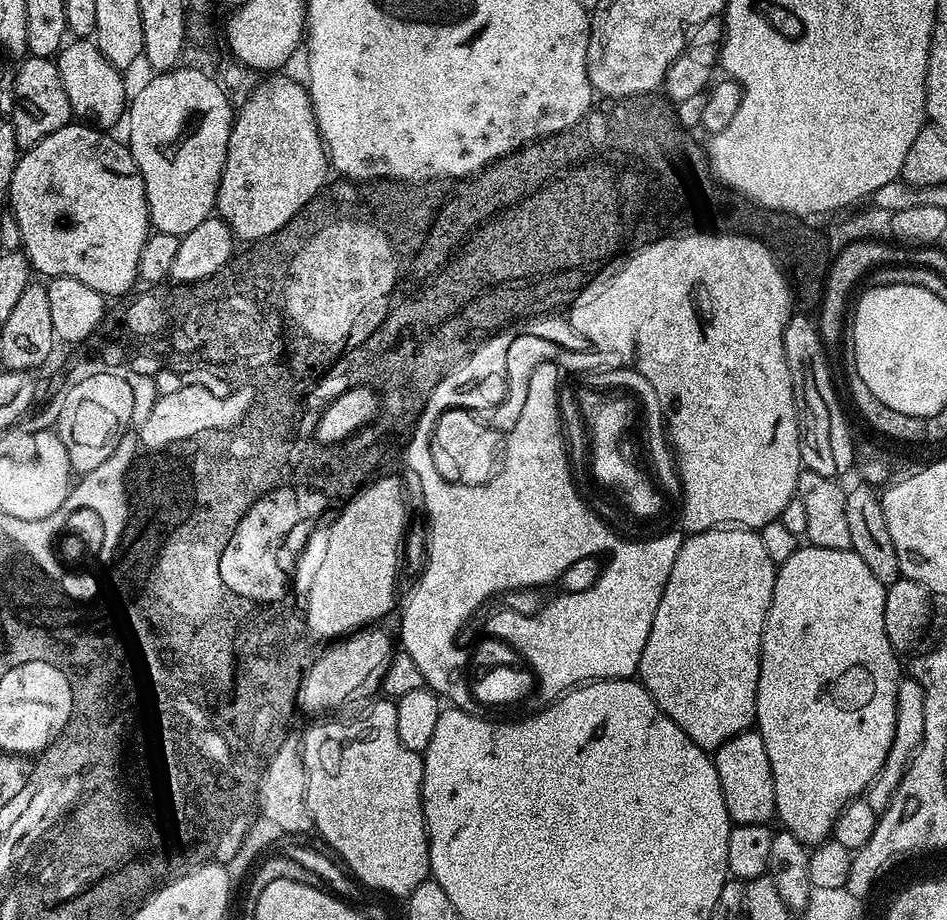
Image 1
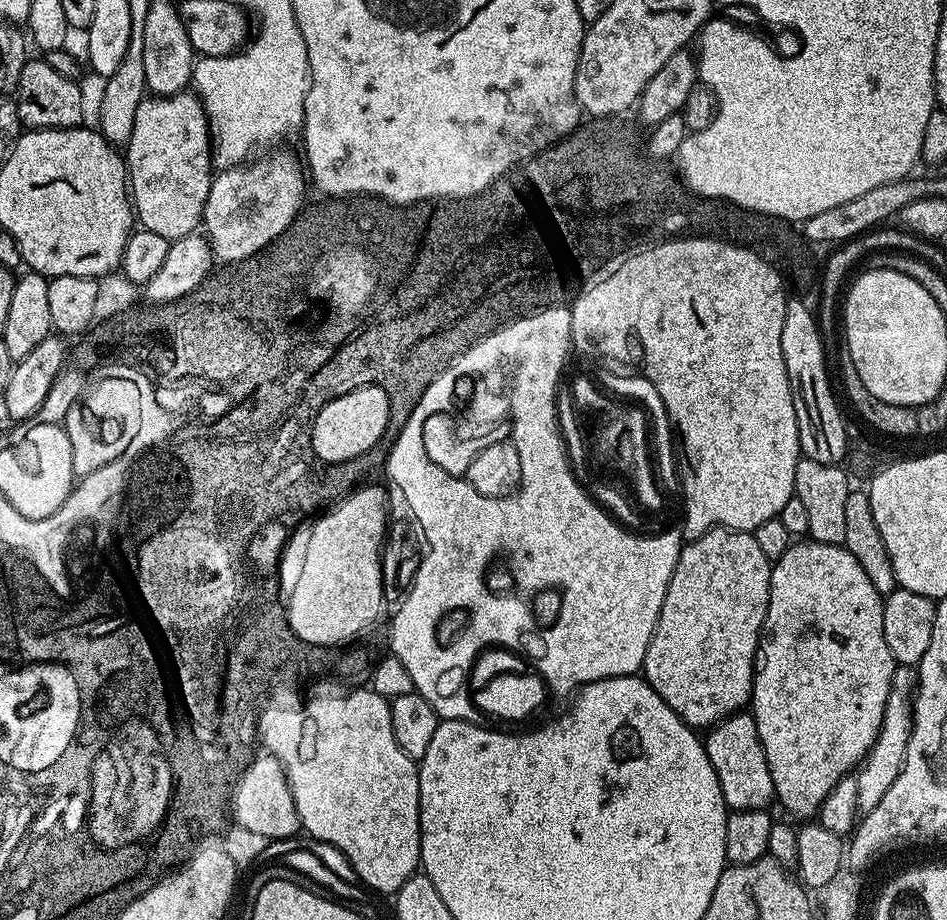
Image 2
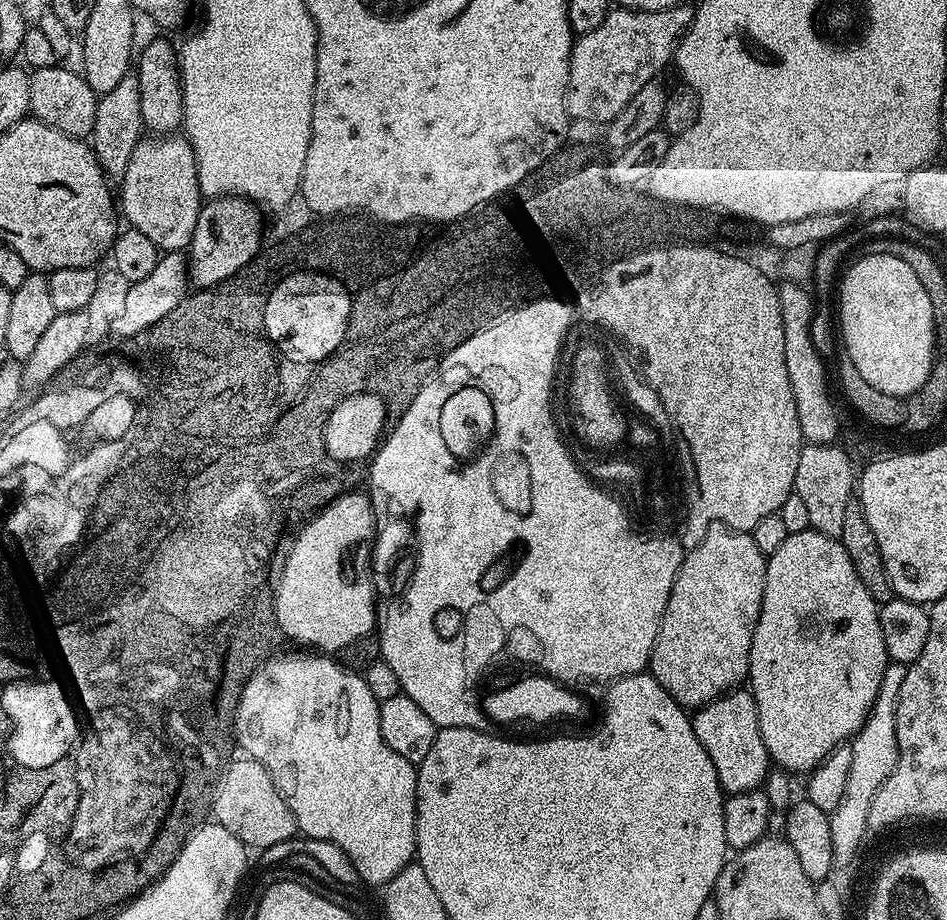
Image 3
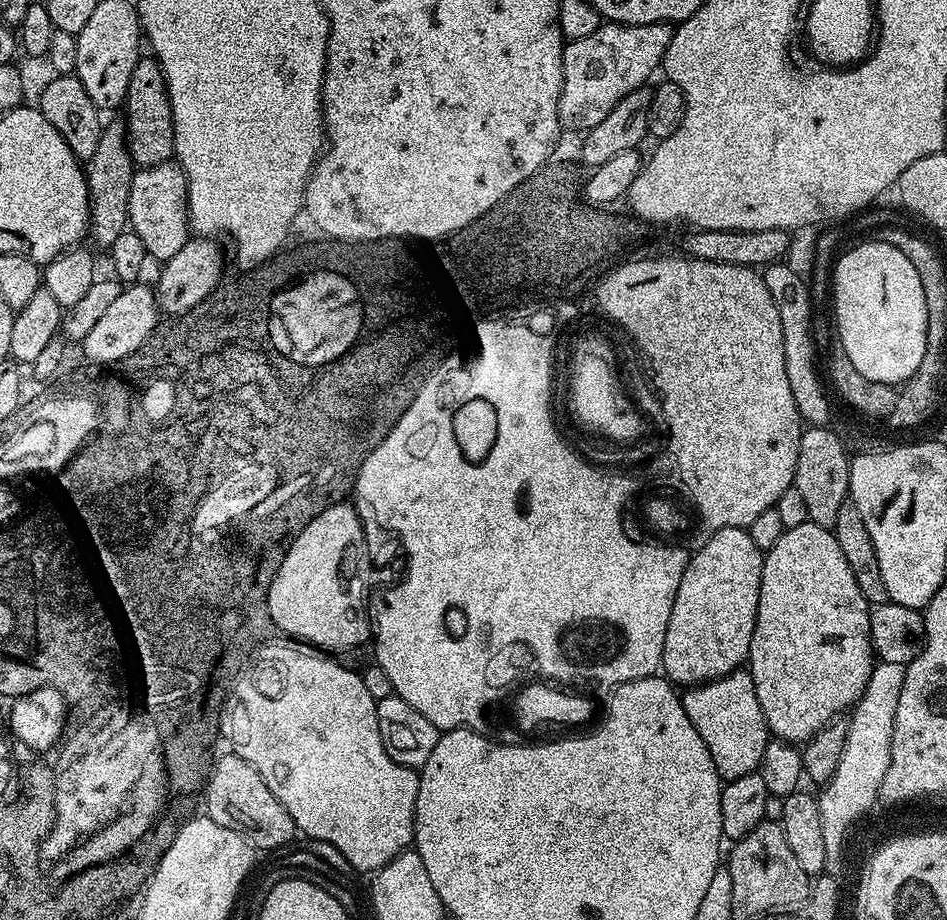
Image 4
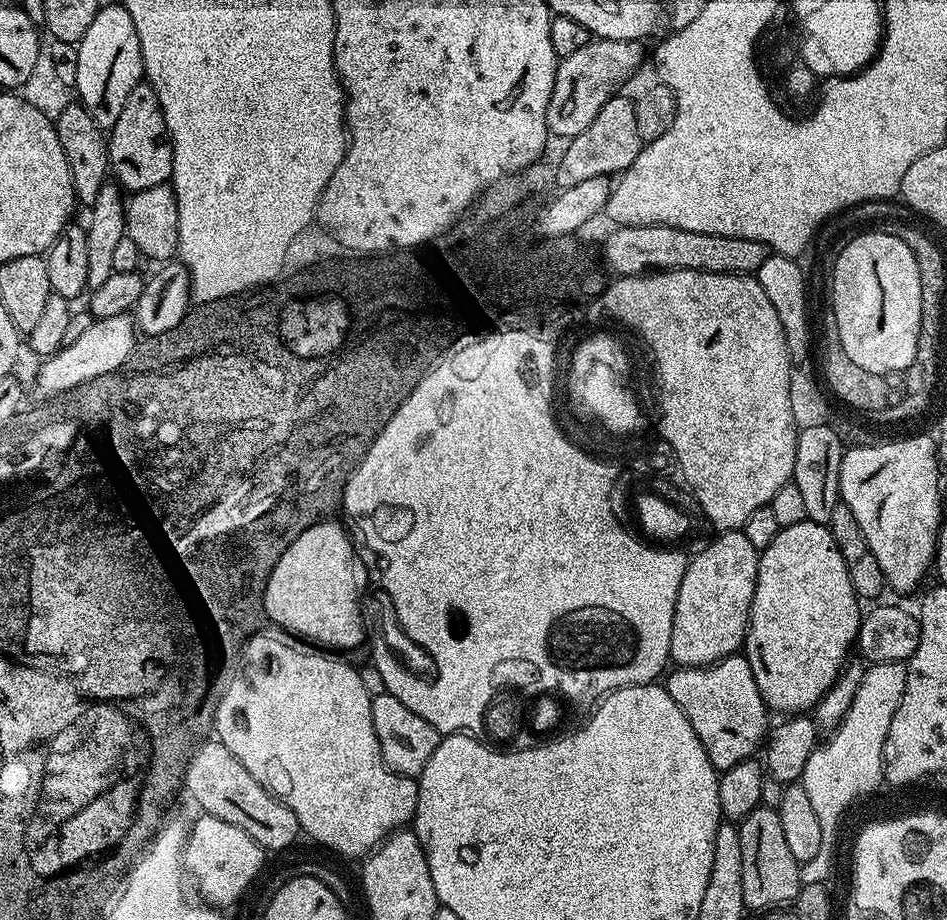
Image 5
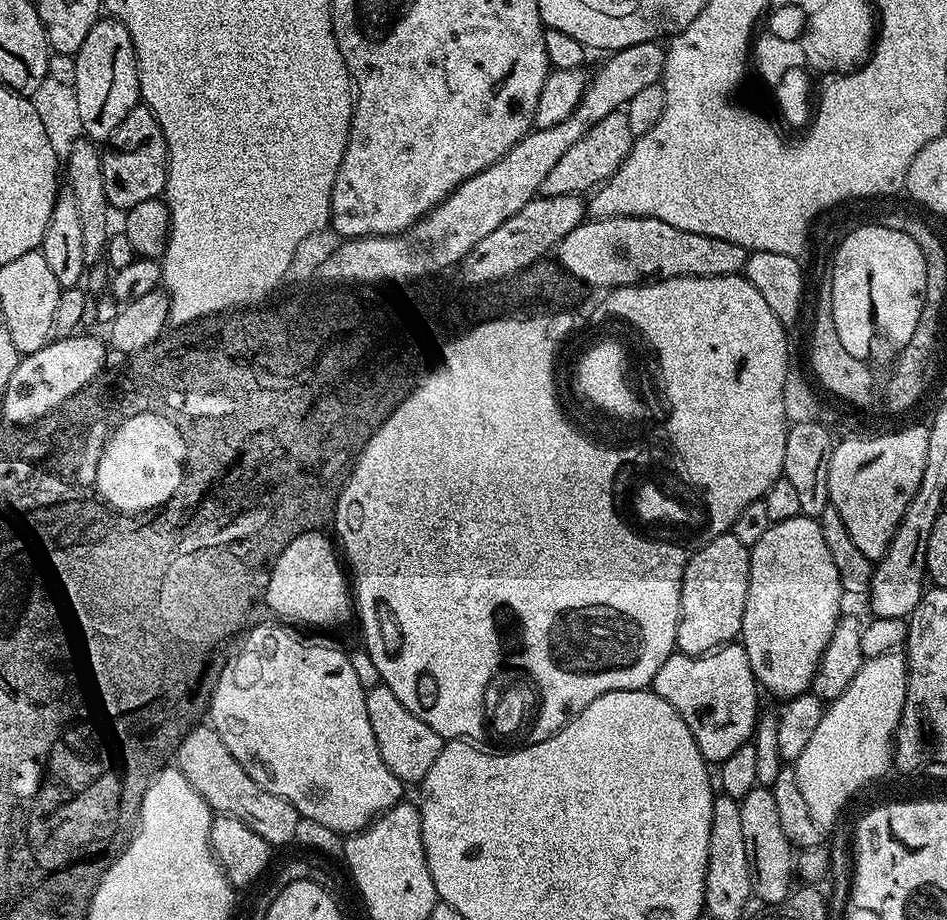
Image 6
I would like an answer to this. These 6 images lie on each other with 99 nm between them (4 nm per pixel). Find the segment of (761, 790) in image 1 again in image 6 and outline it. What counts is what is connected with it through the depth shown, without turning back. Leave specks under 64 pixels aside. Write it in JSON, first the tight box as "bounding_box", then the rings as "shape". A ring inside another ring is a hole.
{"bounding_box":[650,642,762,766],"shape":[[[739,642],[724,645],[705,656],[687,656],[685,652],[673,651],[666,662],[662,662],[658,674],[654,674],[650,685],[651,691],[657,692],[663,700],[670,702],[678,714],[682,714],[682,722],[690,726],[690,734],[694,734],[694,742],[698,742],[698,750],[702,750],[705,760],[718,766],[738,746],[749,743],[756,733],[756,722],[762,715],[760,709],[761,689],[756,683],[756,676],[750,670],[750,658],[746,658],[744,645]]]}

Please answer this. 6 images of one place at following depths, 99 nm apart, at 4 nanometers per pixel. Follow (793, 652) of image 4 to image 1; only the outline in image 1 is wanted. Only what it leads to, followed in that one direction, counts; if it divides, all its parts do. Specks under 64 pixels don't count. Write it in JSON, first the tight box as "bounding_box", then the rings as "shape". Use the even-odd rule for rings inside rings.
{"bounding_box":[755,546,902,846],"shape":[[[811,546],[797,547],[786,562],[778,565],[772,605],[766,618],[766,626],[762,634],[760,647],[760,673],[758,674],[758,694],[756,695],[755,731],[759,732],[762,742],[766,746],[766,758],[770,758],[770,770],[774,774],[774,798],[776,799],[776,816],[783,827],[794,838],[802,843],[815,846],[824,843],[832,834],[836,819],[840,811],[850,801],[863,797],[868,787],[876,781],[877,774],[882,770],[886,758],[894,742],[896,729],[896,707],[898,706],[898,686],[902,679],[898,653],[892,648],[890,638],[886,634],[886,621],[883,611],[886,605],[886,585],[874,578],[870,566],[858,558],[858,554],[851,550],[826,550]]]}

